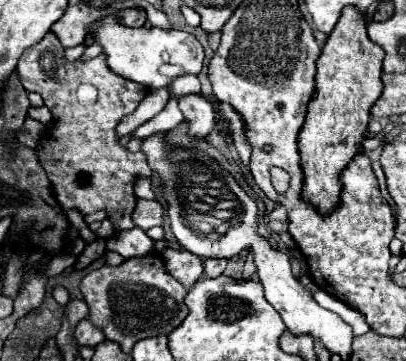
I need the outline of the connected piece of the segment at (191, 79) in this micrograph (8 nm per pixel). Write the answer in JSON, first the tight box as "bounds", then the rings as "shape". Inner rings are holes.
{"bounds":[172,74,200,96],"shape":[[[184,74],[172,82],[172,88],[176,96],[178,96],[178,90],[186,90],[186,94],[190,94],[192,90],[200,90],[200,80],[194,74]]]}

